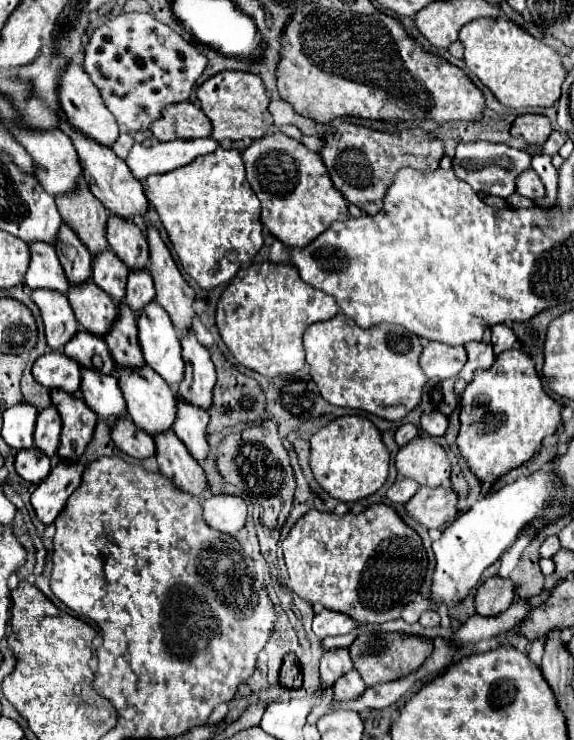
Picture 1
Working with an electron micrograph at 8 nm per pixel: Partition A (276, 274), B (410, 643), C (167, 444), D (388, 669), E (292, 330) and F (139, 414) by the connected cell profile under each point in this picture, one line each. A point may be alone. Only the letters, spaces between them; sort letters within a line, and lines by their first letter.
A E
B D
C
F

